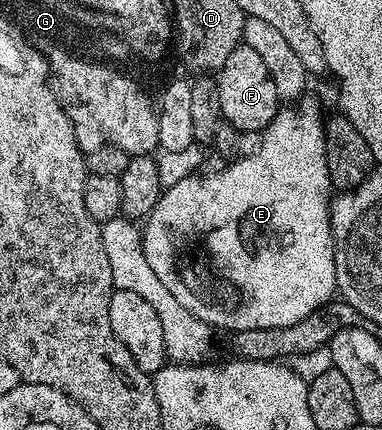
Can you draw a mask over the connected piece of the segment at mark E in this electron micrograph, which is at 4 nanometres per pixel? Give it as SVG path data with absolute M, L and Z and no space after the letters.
M302 98L296 105L285 105L278 110L276 117L265 128L262 145L255 153L234 159L225 167L226 171L209 171L206 175L194 173L181 179L177 185L164 188L155 209L151 209L151 213L144 220L141 244L155 277L159 277L163 285L167 285L173 303L179 305L181 311L191 312L214 329L222 327L223 330L229 331L228 333L236 333L247 329L275 329L283 325L295 325L295 321L303 321L303 317L322 310L325 304L334 298L337 291L335 247L333 231L329 227L329 209L335 188L327 169L326 120L321 119L320 105L309 98Z

